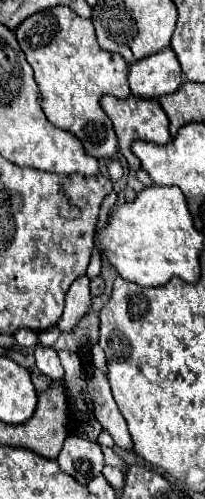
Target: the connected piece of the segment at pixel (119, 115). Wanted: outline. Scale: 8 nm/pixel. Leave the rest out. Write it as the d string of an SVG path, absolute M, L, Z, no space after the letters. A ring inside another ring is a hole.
M104 95L100 99L100 105L102 109L106 111L106 115L110 117L112 125L114 125L114 131L116 131L116 139L118 139L118 145L120 145L120 151L122 155L126 157L128 165L138 171L140 169L140 161L138 157L132 155L130 151L130 143L136 141L136 139L142 139L142 141L154 141L154 143L160 143L160 145L166 145L172 141L170 137L170 131L168 131L168 119L166 119L166 113L162 111L162 105L158 101L150 101L150 99L136 99L136 95L128 95L126 99L118 99L114 95Z

